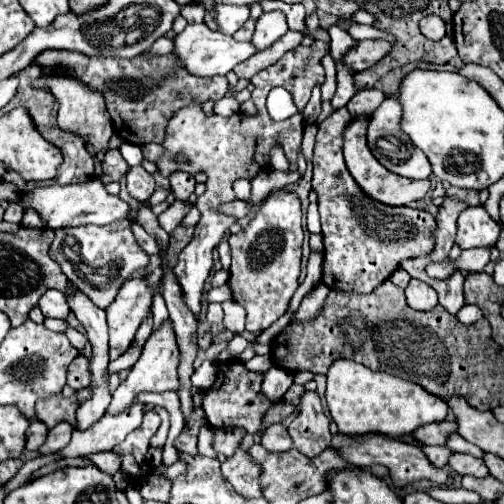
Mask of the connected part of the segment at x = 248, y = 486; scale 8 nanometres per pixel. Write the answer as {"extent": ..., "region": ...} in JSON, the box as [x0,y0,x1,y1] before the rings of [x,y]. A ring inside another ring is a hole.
{"extent":[221,448,261,498],"region":[[[237,448],[233,456],[229,456],[221,464],[221,472],[225,480],[233,484],[237,494],[245,498],[259,498],[261,496],[261,486],[259,486],[259,476],[261,476],[261,464],[255,464],[255,460],[249,456],[247,450]]]}

